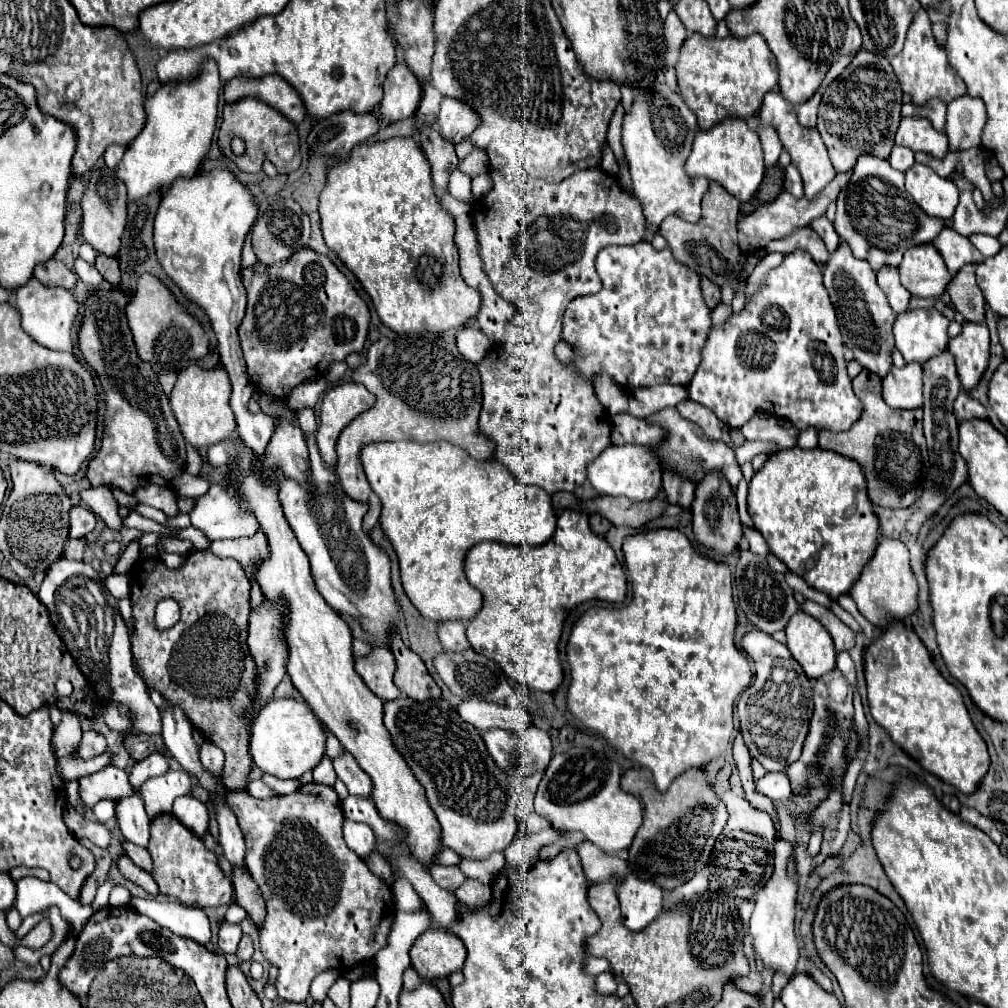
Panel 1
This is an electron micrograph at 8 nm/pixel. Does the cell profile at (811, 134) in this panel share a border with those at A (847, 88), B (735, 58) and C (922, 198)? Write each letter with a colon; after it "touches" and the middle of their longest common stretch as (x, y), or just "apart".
A: touches (826, 149)
B: touches (762, 101)
C: apart

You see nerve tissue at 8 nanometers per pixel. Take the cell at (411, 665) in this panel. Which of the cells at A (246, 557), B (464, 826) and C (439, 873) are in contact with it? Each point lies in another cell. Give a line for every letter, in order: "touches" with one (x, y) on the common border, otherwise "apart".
A: apart
B: touches (420, 701)
C: apart

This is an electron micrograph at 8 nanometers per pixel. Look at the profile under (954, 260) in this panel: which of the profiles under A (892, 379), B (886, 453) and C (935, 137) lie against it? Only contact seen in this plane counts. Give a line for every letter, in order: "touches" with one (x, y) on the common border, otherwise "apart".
A: apart
B: apart
C: apart

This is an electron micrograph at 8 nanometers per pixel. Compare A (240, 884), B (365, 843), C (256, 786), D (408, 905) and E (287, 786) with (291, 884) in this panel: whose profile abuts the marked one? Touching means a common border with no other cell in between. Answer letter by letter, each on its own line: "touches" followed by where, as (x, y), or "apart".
A: touches (260, 895)
B: touches (346, 842)
C: touches (255, 797)
D: touches (393, 897)
E: touches (289, 793)

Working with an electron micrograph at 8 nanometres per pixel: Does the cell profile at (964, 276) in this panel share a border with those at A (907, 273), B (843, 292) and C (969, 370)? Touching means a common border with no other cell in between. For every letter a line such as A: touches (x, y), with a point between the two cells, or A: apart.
A: touches (947, 283)
B: apart
C: touches (974, 321)

